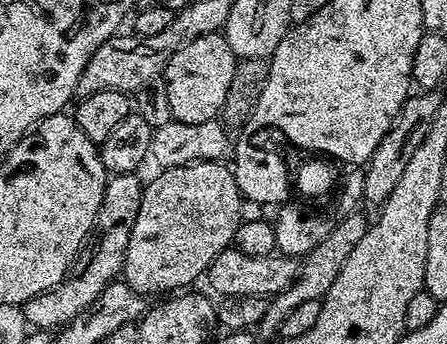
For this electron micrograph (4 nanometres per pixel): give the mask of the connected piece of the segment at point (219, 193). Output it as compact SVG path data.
M224 161L193 162L189 166L170 166L160 171L158 178L148 179L143 200L139 204L139 217L135 228L131 228L131 244L127 244L127 256L123 281L135 292L152 296L165 296L170 292L181 292L197 277L208 271L209 265L219 252L230 249L242 224L240 204L243 199L232 169Z

